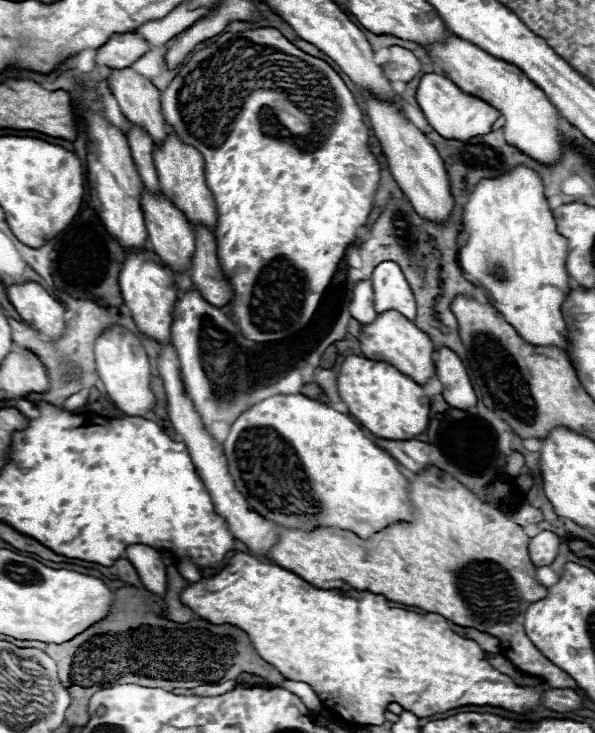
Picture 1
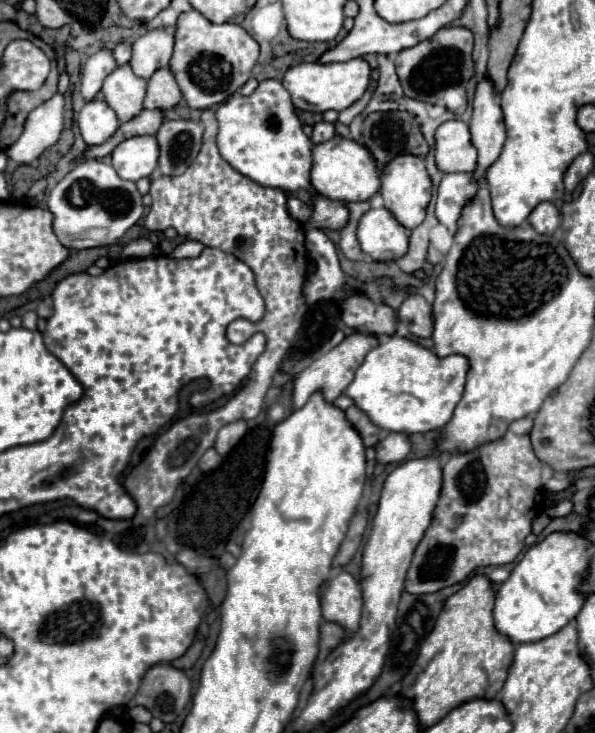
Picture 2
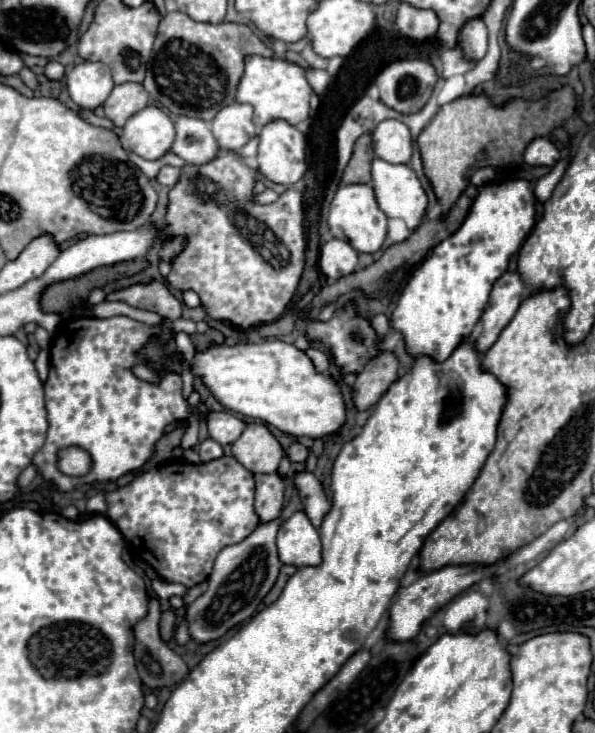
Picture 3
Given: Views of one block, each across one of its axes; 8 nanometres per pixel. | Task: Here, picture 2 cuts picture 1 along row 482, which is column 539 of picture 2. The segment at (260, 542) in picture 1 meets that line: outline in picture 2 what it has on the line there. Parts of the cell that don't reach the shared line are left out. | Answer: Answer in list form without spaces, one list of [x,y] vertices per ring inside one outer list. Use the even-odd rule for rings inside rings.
[[[552,202],[538,204],[534,212],[528,216],[528,222],[538,234],[554,234],[560,226],[560,212]]]

